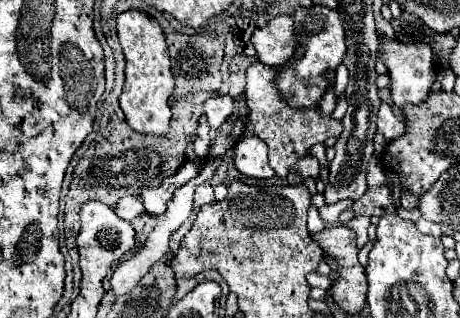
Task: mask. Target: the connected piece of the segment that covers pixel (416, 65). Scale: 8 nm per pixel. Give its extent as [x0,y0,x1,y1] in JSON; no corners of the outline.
[378,37,437,107]

